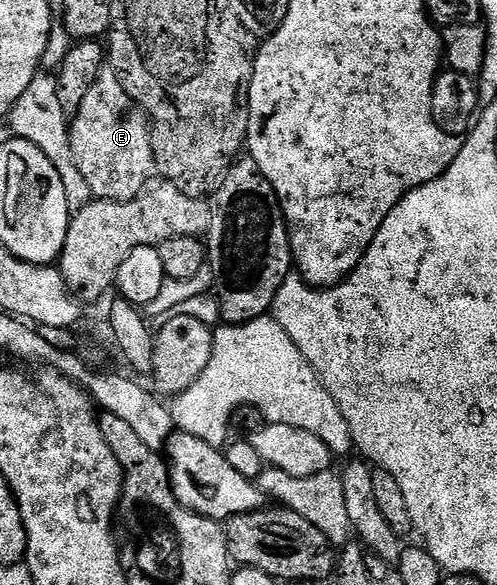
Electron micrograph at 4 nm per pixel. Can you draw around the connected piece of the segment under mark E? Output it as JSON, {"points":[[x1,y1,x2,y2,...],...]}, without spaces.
{"points":[[111,70,101,71,86,98,82,98,82,106,70,120,70,135,74,162,82,170,82,178,90,182,90,190,97,200,133,200,157,175,150,121]]}

